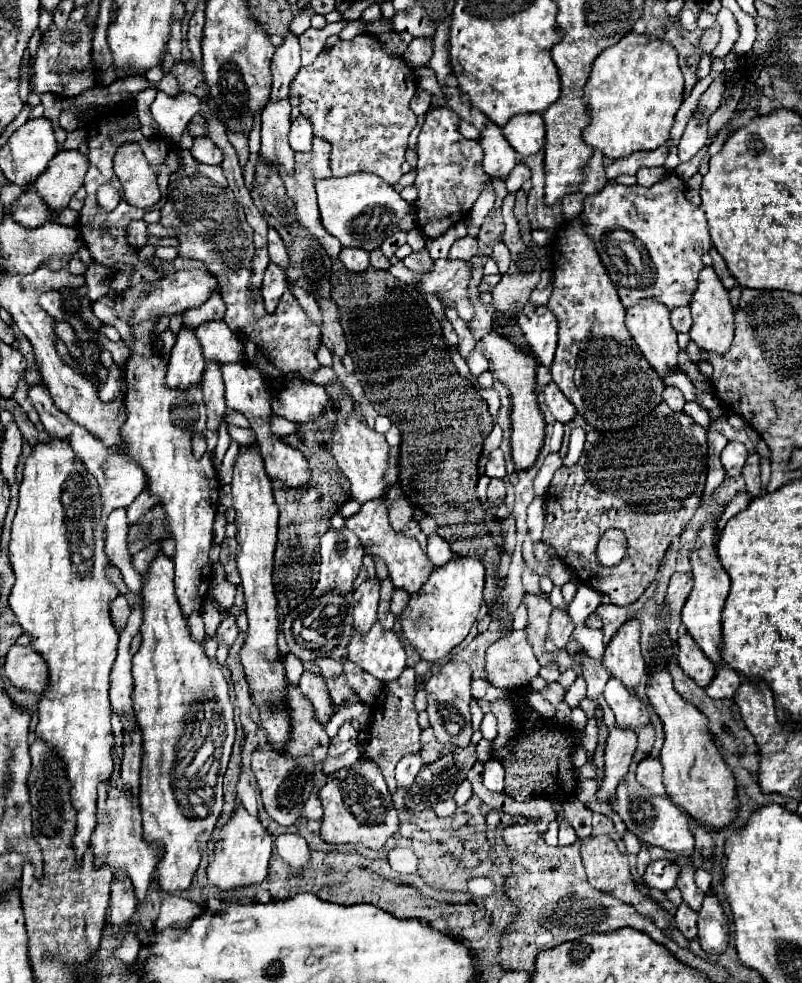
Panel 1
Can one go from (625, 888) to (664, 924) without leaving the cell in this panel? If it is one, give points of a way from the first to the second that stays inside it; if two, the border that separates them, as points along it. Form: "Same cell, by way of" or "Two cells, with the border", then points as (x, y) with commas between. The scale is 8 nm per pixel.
Same cell, by way of (645, 903)

